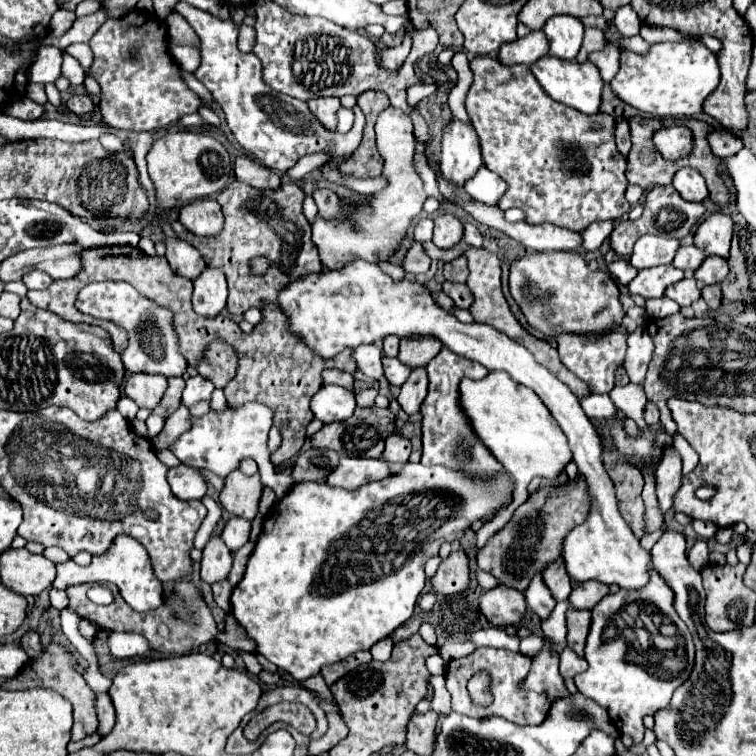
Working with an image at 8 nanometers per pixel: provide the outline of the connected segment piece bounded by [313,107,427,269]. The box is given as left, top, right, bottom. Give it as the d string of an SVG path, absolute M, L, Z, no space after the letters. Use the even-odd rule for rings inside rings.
M387 107L377 119L376 147L384 160L382 176L389 179L389 185L383 193L373 195L373 203L363 209L347 205L351 217L357 221L357 227L351 227L349 223L331 223L321 217L317 217L317 221L313 223L313 243L317 245L319 257L325 267L339 269L341 265L345 265L345 261L353 257L361 257L371 263L377 263L379 259L389 259L403 239L407 227L411 225L411 219L423 209L427 195L423 191L419 175L413 169L415 139L411 133L411 117L399 109Z

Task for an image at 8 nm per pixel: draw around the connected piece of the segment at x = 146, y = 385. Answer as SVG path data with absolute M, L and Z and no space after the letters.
M149 373L131 375L129 381L125 383L125 395L133 399L139 407L145 407L149 411L153 411L159 405L165 389L167 389L167 379Z

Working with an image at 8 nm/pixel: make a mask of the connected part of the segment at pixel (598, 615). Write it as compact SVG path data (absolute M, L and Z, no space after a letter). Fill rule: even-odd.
M649 569L649 575L651 575L651 581L643 589L637 589L637 591L635 589L631 589L631 591L619 589L617 593L613 593L613 595L609 593L607 597L603 597L593 607L591 613L595 613L595 615L591 615L591 627L589 627L587 645L585 645L585 659L589 663L589 669L575 677L577 689L585 697L589 697L595 703L599 703L601 707L605 707L609 717L613 719L615 727L621 733L631 735L635 743L639 743L643 739L643 717L653 715L655 711L665 709L669 705L669 699L671 699L673 691L677 689L677 685L681 685L689 677L691 665L693 665L693 659L695 659L695 647L693 647L693 641L691 641L691 633L685 633L685 635L679 633L679 631L687 631L687 627L679 619L679 615L673 607L673 601L675 601L673 589L665 583L665 579L655 569ZM621 613L639 613L637 619L635 619L635 625L631 629L639 631L639 629L645 627L645 631L649 633L651 647L657 649L663 655L667 655L665 653L667 649L675 649L673 655L679 655L683 659L681 669L675 669L673 675L663 675L661 679L657 679L657 677L649 675L643 665L631 663L627 659L629 647L627 647L627 641L623 637L623 629L619 629L617 623L615 623L617 615L621 615ZM651 613L659 613L659 617L667 617L667 625L657 625L657 621L655 623L649 621ZM645 617L647 617L647 621L643 621Z

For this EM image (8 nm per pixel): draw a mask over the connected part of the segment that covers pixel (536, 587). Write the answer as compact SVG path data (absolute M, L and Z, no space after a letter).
M537 573L537 575L533 577L533 581L529 583L529 589L525 591L525 597L527 597L529 609L531 609L541 621L545 621L545 619L551 615L551 611L553 611L553 607L555 607L555 601L553 601L553 597L551 597L549 589L545 587L545 583L543 583L543 579L541 579L539 573Z

